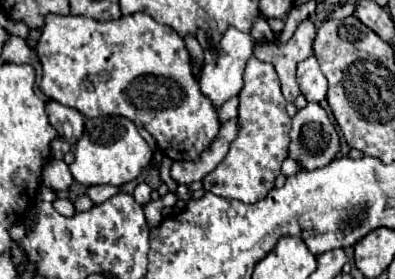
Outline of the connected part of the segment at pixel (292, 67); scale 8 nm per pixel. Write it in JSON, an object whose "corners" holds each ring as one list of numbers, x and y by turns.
{"corners":[[306,18,298,24,294,36,288,42,266,42,258,44,254,56,276,68,280,76,281,90,288,102,294,102,300,94,296,82,296,64,312,54,312,40,316,36,316,26]]}

